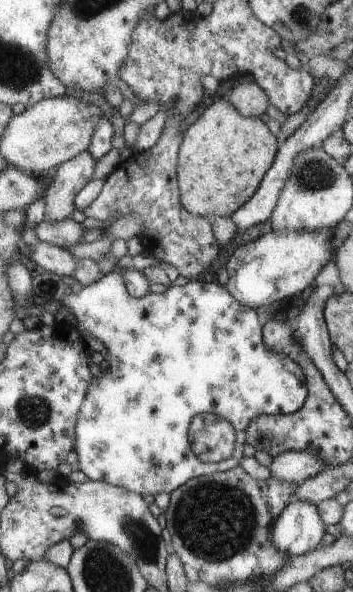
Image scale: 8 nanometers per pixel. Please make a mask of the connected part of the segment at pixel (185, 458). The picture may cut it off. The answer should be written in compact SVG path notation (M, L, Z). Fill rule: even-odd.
M117 267L102 276L98 282L82 288L80 292L70 291L68 296L66 296L66 292L62 292L60 284L62 284L61 276L44 270L34 271L33 294L44 298L44 300L46 300L46 296L50 296L52 300L60 300L64 306L67 306L66 318L72 318L72 322L83 335L89 334L103 342L104 346L108 348L109 354L103 366L104 376L102 378L95 377L95 380L90 384L75 427L74 450L78 454L79 470L92 481L110 483L151 497L162 492L170 494L190 479L209 475L216 471L227 471L238 466L245 443L245 428L250 421L262 413L277 415L296 412L305 404L309 396L305 371L302 370L302 367L294 359L282 353L271 352L265 345L265 338L262 338L262 326L258 322L256 312L252 310L252 307L239 303L237 299L228 294L229 290L222 290L222 286L218 286L218 284L204 284L203 280L192 279L186 285L168 287L164 293L148 293L146 296L136 298L127 290L123 279L123 270Z

